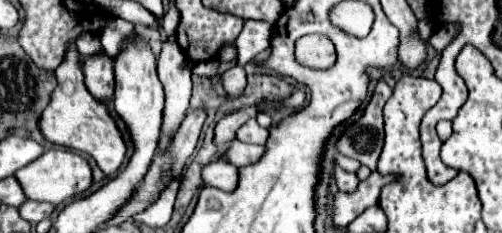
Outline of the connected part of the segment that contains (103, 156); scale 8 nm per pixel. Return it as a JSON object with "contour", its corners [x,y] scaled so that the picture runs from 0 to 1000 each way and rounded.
{"contour":[[[155,223],[139,232],[139,249],[124,266],[124,283],[116,283],[112,343],[116,343],[116,369],[108,378],[100,438],[76,515],[76,558],[104,618],[179,661],[211,755],[227,755],[247,687],[251,627],[231,549],[231,524],[211,481],[211,455],[191,438],[171,386],[163,343],[163,292],[155,283]]]}

